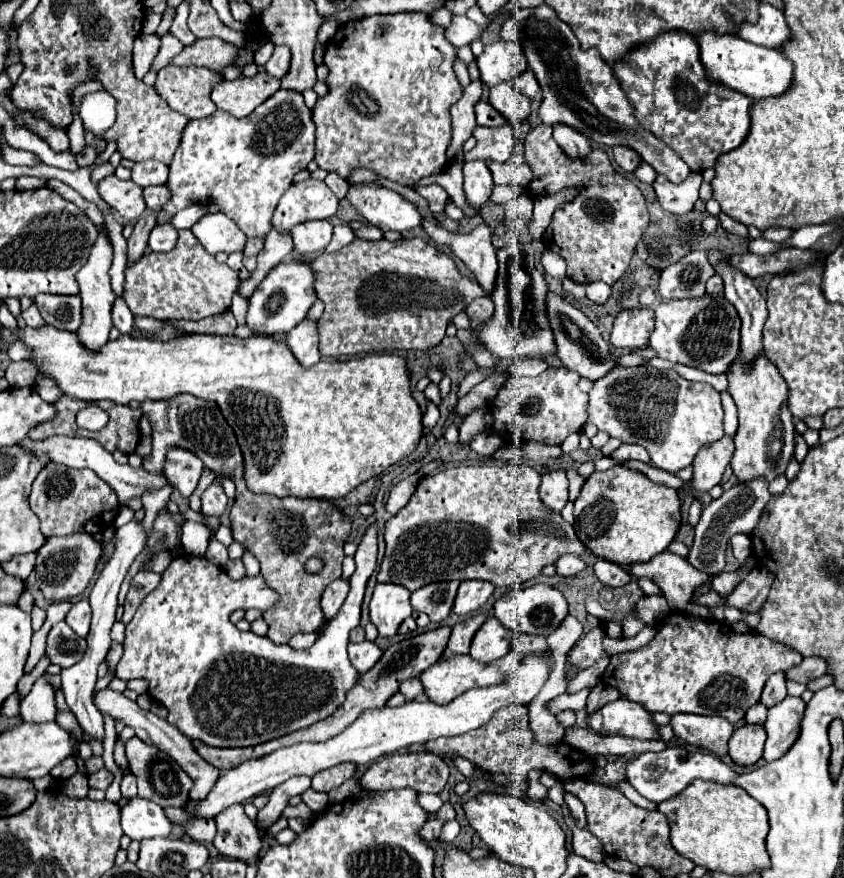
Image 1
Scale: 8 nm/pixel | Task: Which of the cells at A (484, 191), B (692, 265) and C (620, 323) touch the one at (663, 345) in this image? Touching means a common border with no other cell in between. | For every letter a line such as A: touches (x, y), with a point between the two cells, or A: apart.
A: apart
B: touches (682, 298)
C: touches (653, 325)

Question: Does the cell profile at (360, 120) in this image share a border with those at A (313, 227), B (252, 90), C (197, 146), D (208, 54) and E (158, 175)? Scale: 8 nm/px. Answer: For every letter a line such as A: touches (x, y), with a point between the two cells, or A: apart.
A: apart
B: apart
C: touches (314, 134)
D: apart
E: apart

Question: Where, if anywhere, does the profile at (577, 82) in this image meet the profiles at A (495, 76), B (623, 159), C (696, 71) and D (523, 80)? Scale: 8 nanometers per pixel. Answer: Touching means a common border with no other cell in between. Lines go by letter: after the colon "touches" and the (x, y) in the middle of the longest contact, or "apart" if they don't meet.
A: touches (518, 46)
B: touches (630, 148)
C: touches (645, 128)
D: touches (537, 81)

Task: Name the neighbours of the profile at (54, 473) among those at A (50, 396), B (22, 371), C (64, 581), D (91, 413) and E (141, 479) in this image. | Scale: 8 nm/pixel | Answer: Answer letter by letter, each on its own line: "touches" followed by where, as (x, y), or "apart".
A: apart
B: apart
C: touches (69, 534)
D: apart
E: touches (91, 471)

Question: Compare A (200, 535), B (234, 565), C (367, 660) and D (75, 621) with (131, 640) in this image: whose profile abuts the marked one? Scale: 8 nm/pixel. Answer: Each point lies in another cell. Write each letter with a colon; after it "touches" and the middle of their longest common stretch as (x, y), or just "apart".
A: touches (193, 554)
B: touches (230, 576)
C: touches (350, 660)
D: apart

